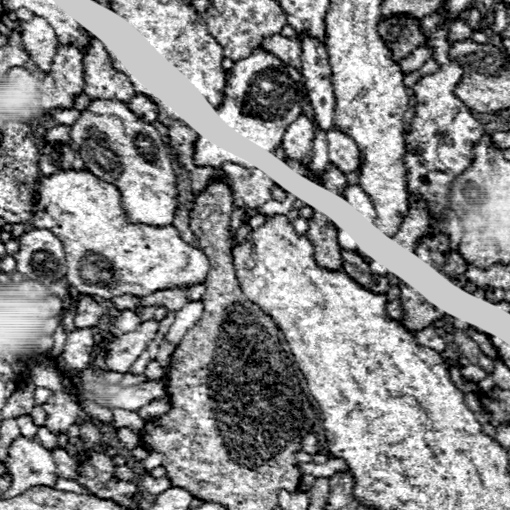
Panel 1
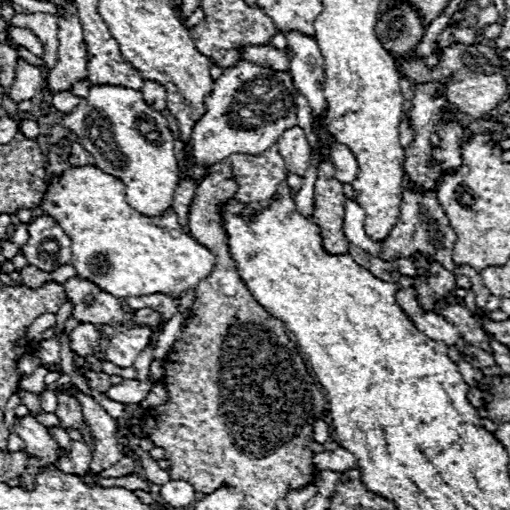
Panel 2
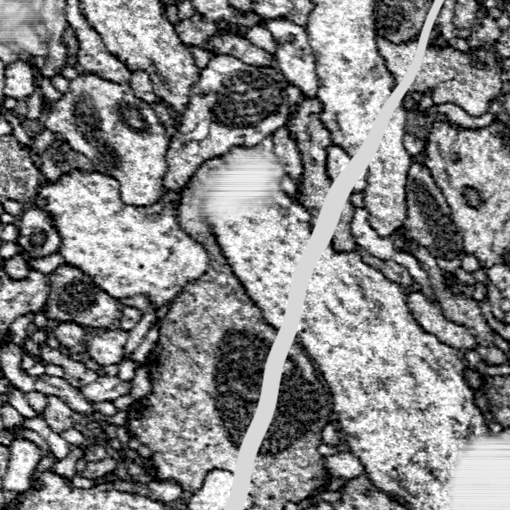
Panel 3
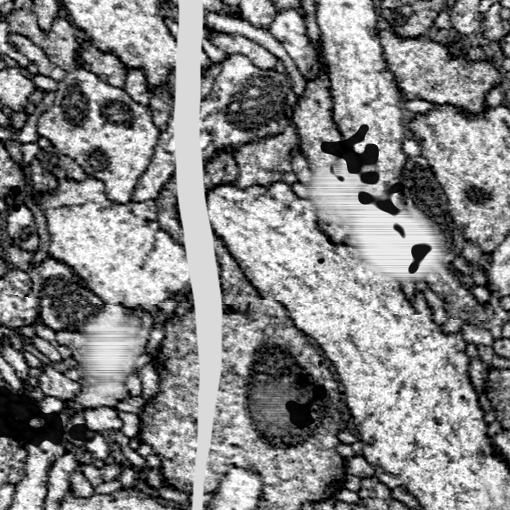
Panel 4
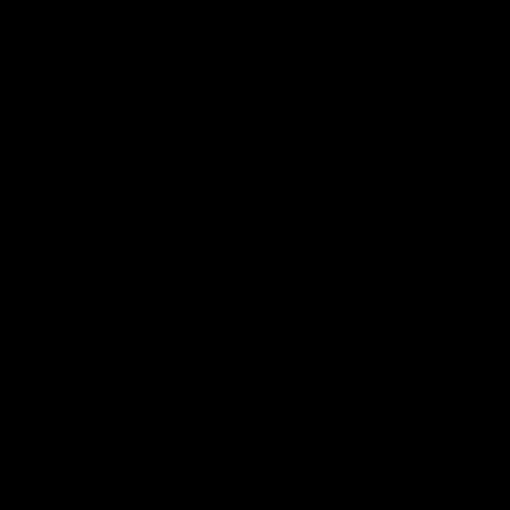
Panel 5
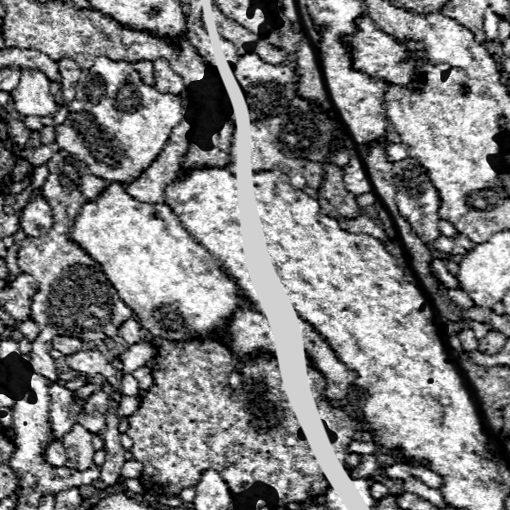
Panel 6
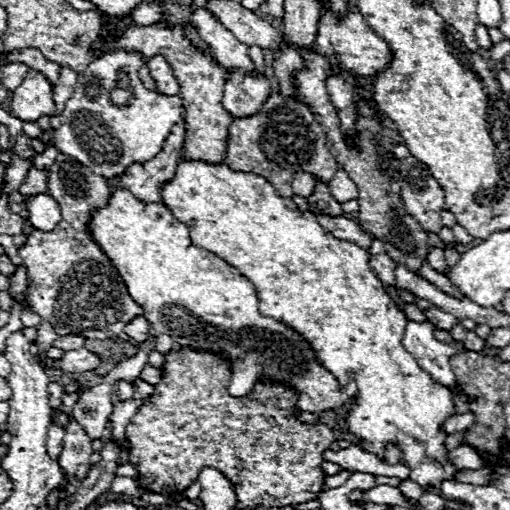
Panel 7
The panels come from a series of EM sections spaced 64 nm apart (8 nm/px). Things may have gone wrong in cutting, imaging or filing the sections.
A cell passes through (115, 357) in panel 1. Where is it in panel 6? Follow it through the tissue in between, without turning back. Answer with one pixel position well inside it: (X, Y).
(90, 362)

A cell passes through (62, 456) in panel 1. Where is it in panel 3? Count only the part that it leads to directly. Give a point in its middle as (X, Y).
(64, 468)

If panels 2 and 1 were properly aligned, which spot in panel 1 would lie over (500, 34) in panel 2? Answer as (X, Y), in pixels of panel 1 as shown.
(502, 31)

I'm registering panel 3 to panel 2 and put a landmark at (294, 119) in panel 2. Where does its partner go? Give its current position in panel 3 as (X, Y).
(287, 117)

